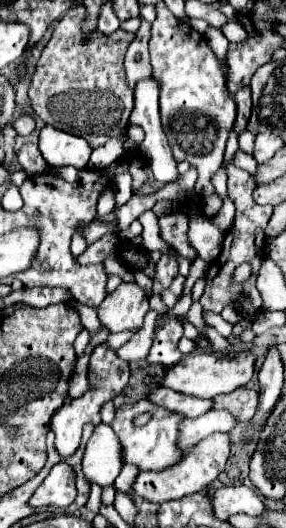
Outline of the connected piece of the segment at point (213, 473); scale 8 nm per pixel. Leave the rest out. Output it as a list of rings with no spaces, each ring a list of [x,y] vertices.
[[[213,433],[201,443],[197,443],[191,451],[185,451],[183,457],[173,465],[167,467],[165,471],[139,471],[135,483],[133,483],[133,493],[143,497],[149,503],[165,503],[173,499],[181,499],[185,495],[197,493],[201,489],[207,489],[209,483],[225,469],[225,459],[229,459],[229,435],[227,433]]]

